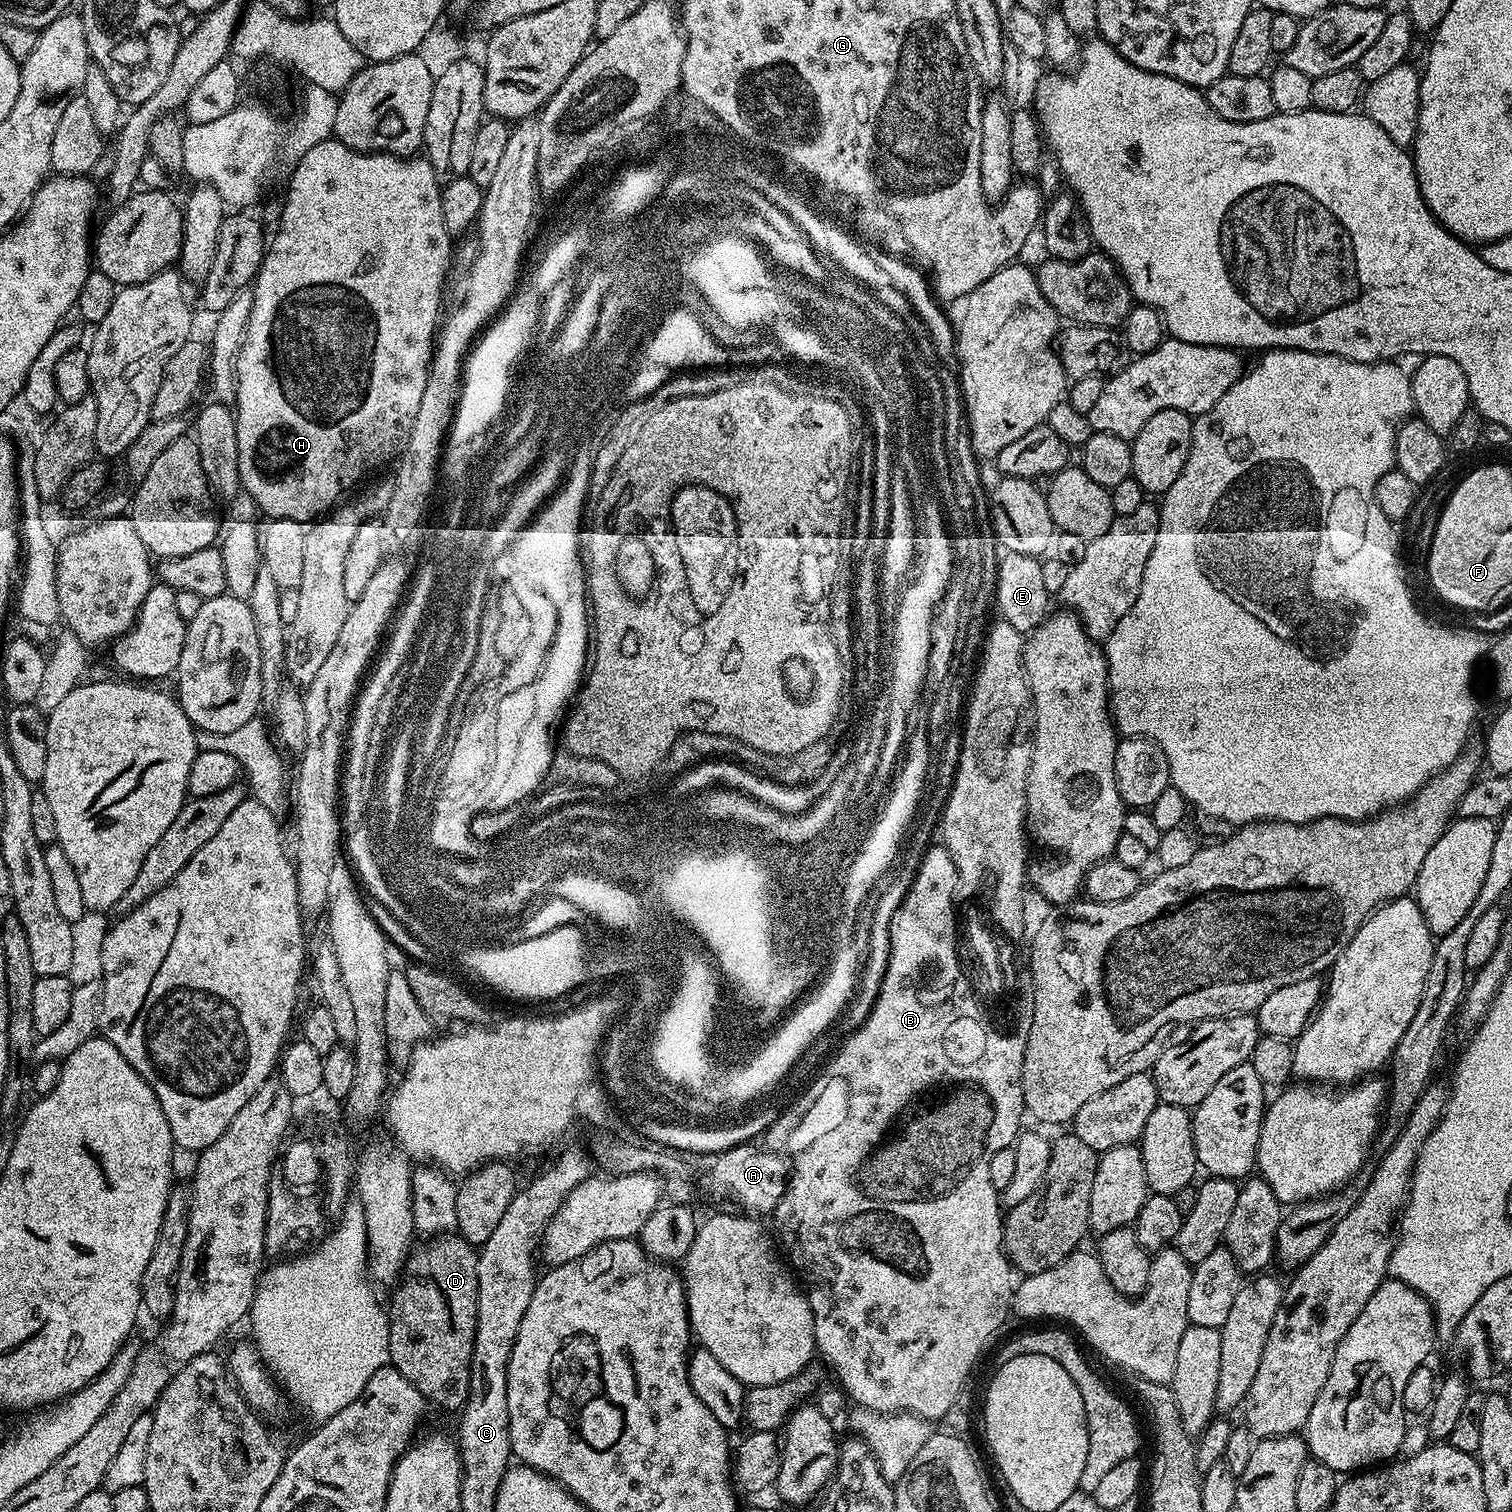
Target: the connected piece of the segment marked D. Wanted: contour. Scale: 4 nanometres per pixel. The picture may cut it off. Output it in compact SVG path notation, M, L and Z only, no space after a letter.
M437 1234L424 1245L413 1247L408 1261L404 1264L404 1271L398 1281L396 1293L392 1296L392 1305L387 1305L388 1313L388 1359L391 1367L397 1368L411 1384L424 1396L425 1401L437 1404L440 1408L459 1410L468 1401L468 1387L470 1386L470 1366L472 1365L472 1351L474 1350L474 1334L476 1333L476 1311L478 1310L478 1252L473 1245L466 1243L459 1234Z

